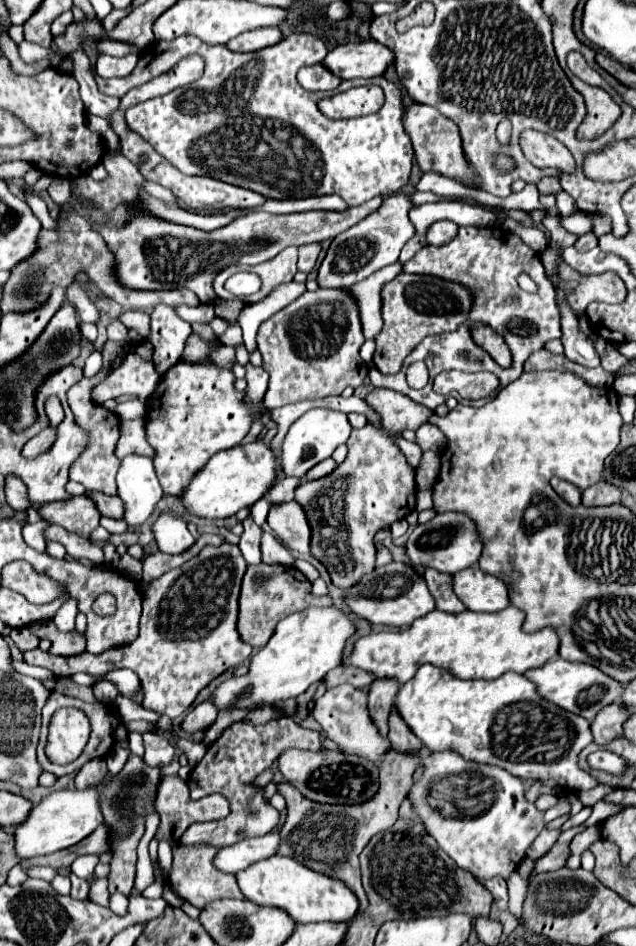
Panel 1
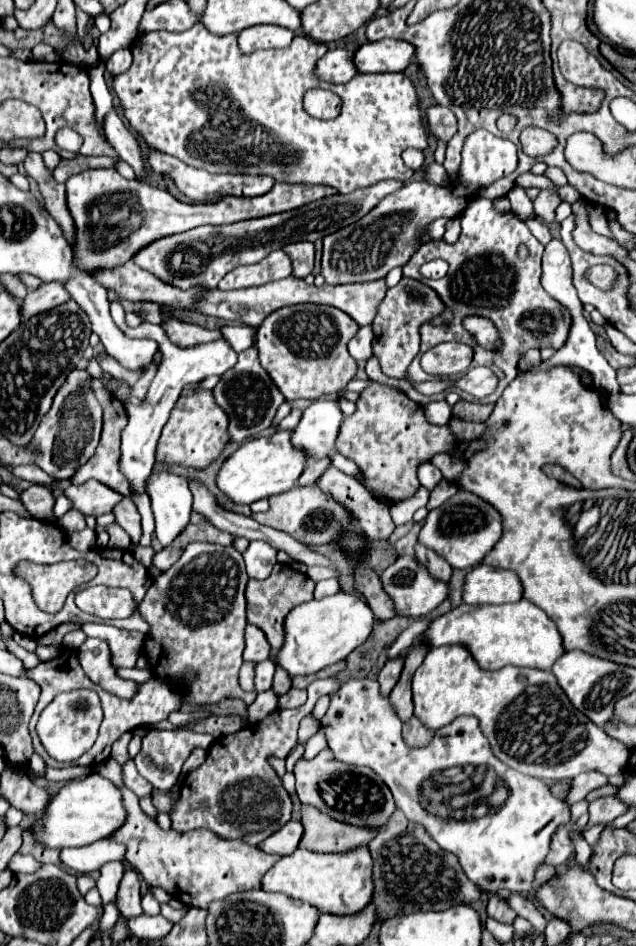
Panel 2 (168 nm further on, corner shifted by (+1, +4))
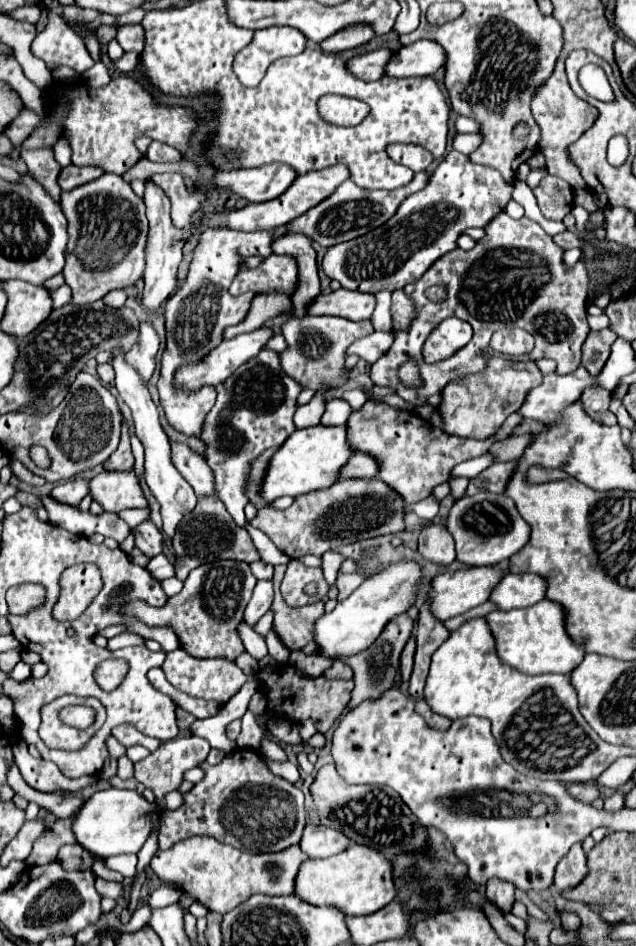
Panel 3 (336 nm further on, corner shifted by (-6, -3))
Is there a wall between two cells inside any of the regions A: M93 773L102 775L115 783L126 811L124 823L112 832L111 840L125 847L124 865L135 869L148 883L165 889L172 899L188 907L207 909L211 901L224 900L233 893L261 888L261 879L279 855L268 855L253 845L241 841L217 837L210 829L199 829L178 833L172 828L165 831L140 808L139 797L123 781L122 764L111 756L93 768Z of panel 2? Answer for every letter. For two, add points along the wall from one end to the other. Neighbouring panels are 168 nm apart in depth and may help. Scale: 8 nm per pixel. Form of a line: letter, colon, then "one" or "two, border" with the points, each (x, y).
A: one

